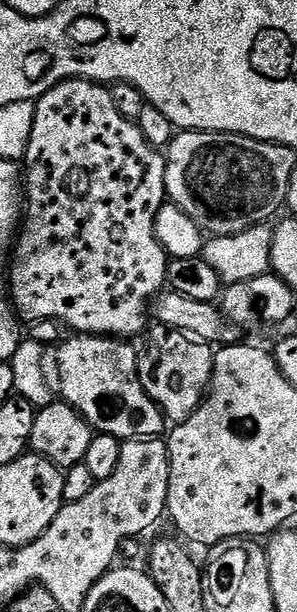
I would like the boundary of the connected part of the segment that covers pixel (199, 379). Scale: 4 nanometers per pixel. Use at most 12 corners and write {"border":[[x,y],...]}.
{"border":[[154,327],[141,381],[166,421],[199,407],[214,349]]}

